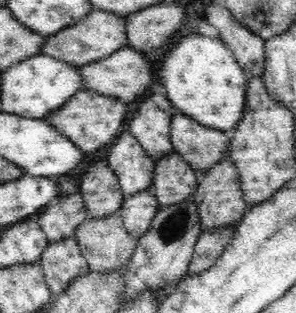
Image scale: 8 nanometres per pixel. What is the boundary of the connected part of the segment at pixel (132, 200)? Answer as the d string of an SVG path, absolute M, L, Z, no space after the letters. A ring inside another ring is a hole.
M151 189L139 190L124 197L120 214L129 233L139 239L147 233L151 220L158 210L158 201Z

